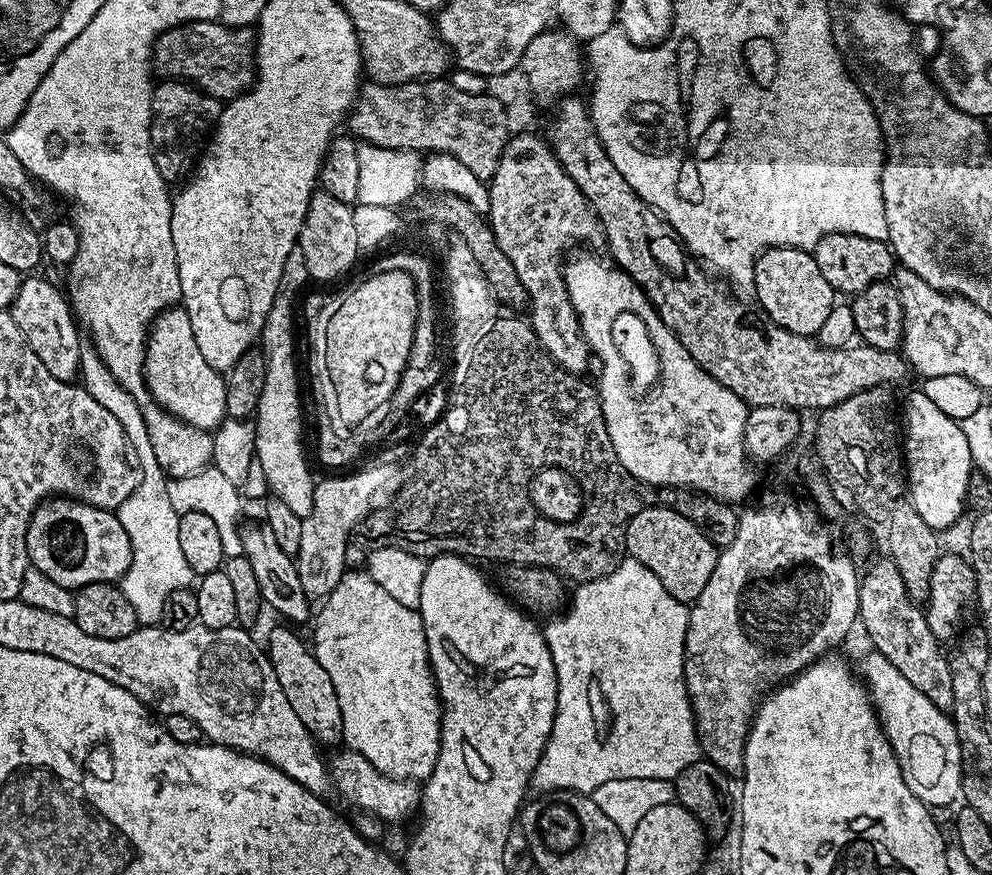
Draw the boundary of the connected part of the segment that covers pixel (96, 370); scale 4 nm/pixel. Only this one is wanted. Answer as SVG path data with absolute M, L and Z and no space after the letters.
M84 342L80 345L79 375L82 377L82 387L90 394L90 398L94 398L94 402L98 402L98 406L106 406L106 410L110 410L114 420L119 422L125 437L128 439L131 451L138 461L138 467L141 471L138 486L134 490L134 494L130 494L130 498L126 498L126 502L122 502L118 509L122 530L126 530L132 543L132 561L124 577L119 580L118 587L124 591L126 598L130 598L130 606L134 606L137 621L144 626L156 626L160 624L162 606L166 606L166 598L170 598L170 594L174 590L183 588L186 584L186 580L184 580L184 576L186 577L186 557L183 556L182 546L178 542L178 522L181 516L176 513L174 506L170 503L169 477L165 476L164 471L158 466L158 458L154 458L154 450L150 446L146 422L142 418L142 410L138 406L138 402L116 381L114 374L110 374L110 370L102 362L100 355L96 353L96 347L90 342Z

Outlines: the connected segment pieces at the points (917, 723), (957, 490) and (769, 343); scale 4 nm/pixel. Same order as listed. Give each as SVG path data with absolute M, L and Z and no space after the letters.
M870 650L858 664L858 672L872 697L873 708L880 717L885 734L891 743L898 758L899 766L903 771L903 778L910 787L910 792L930 808L946 806L961 795L961 778L963 768L961 766L961 744L958 742L956 726L951 717L941 708L934 706L932 702L920 690L899 672L898 668L881 652Z
M916 390L902 404L902 447L906 453L906 480L910 485L912 508L922 514L926 526L937 530L950 527L964 512L968 483L974 477L966 434L962 434L957 421L942 414L942 410L926 398L923 390Z
M732 324L732 332L680 332L677 337L700 366L715 380L734 390L744 403L752 408L778 406L797 410L805 410L804 408L823 410L867 388L900 384L910 375L908 362L899 351L878 350L863 342L857 343L857 348L824 347L816 338L799 336L782 326L772 328L772 332L768 332L768 340L764 340L760 324L756 324L756 328L740 328L740 332L736 332L736 324Z

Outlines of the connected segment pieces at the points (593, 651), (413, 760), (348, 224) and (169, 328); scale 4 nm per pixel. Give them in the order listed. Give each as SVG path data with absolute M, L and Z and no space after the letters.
M625 558L618 567L606 578L586 580L579 585L576 593L571 593L572 609L565 616L552 620L543 625L544 637L548 642L548 649L554 658L556 677L558 678L558 706L552 733L546 744L546 750L538 762L532 775L531 787L541 788L544 794L549 792L582 792L591 794L596 787L611 779L624 778L652 778L675 781L686 766L701 759L700 733L696 729L696 715L692 712L692 701L688 694L688 686L684 681L684 643L688 633L689 605L683 600L676 600L658 582L658 578L646 566L637 560Z
M364 570L345 571L344 577L342 577L338 582L338 586L334 586L334 590L321 604L324 605L321 606L320 617L318 617L316 620L316 644L314 643L314 651L316 657L318 658L318 662L322 662L322 670L326 670L326 674L330 674L330 682L334 682L334 690L338 694L338 706L342 706L342 730L344 731L342 737L343 743L347 745L351 751L362 754L362 758L366 758L366 762L370 762L372 765L374 765L379 772L386 774L387 776L392 776L395 778L395 780L414 780L417 782L427 781L428 776L434 770L436 759L440 753L440 717L442 715L442 709L440 706L440 693L436 690L436 680L432 677L432 668L428 664L428 643L426 642L424 623L422 622L419 611L417 611L415 608L411 608L410 606L402 606L402 602L398 602L393 596L386 594L386 590L382 590L382 586L378 586L378 582L374 582L372 577L369 576L367 571Z
M313 192L308 216L304 220L298 241L298 250L306 258L306 270L313 281L340 277L355 262L356 255L361 255L352 211L349 205L338 202L338 198L334 198L329 192Z
M182 306L167 308L153 320L148 334L148 350L144 354L144 378L152 399L184 424L215 430L227 417L225 377L214 366L210 366L206 358L202 358L202 350L198 350L198 342L194 338L194 326L190 324L190 314Z

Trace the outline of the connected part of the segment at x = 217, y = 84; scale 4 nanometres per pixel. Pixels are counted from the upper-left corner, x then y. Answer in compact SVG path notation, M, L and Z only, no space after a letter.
M219 19L195 20L166 30L155 42L152 59L161 77L183 80L221 102L234 100L248 91L258 75L253 29L231 29Z

